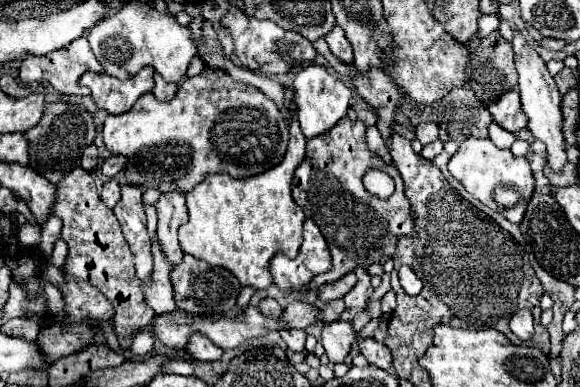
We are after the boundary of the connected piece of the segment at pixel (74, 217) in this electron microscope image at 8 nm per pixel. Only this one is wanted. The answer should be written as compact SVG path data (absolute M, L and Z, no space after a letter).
M81 165L61 177L57 185L57 203L53 203L51 215L63 221L61 239L65 239L69 245L69 253L61 269L71 277L89 281L89 285L97 287L113 303L115 315L111 321L119 337L129 337L143 331L143 327L147 327L153 319L155 311L145 301L143 283L135 273L133 251L123 237L117 217L99 199L93 177Z

